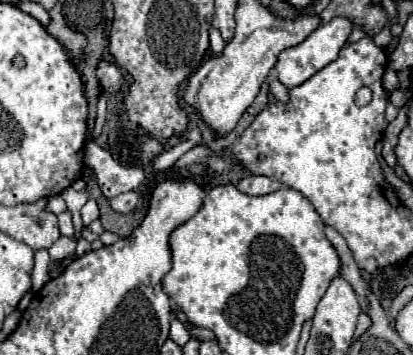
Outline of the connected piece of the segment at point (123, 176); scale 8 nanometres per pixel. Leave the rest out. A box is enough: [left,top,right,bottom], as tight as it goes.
[84,142,144,198]

